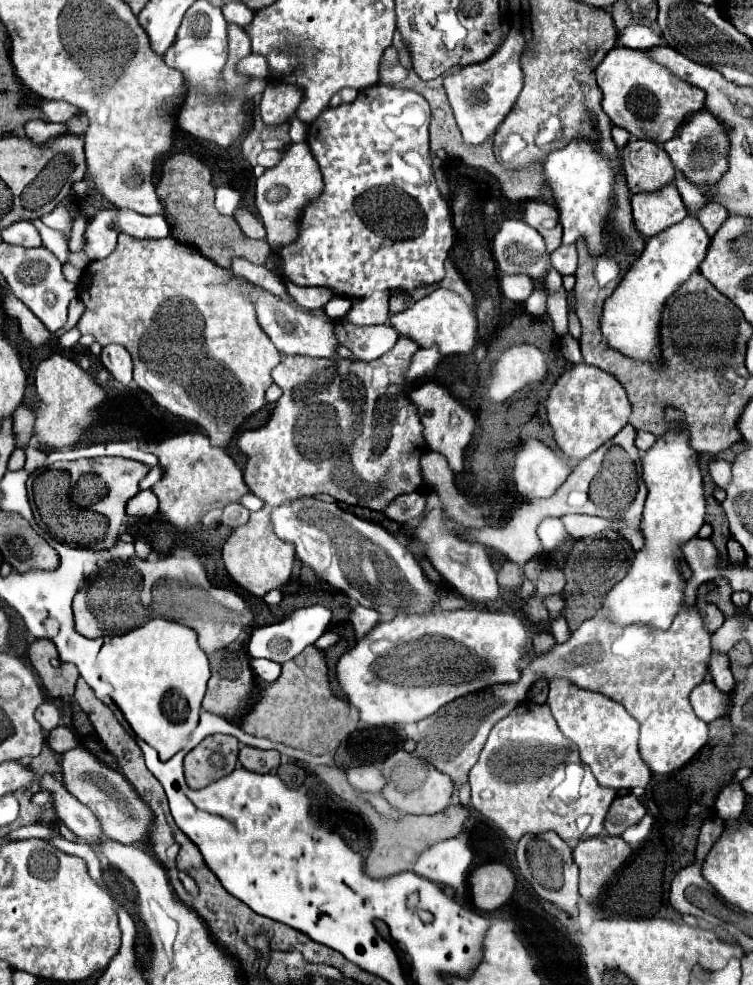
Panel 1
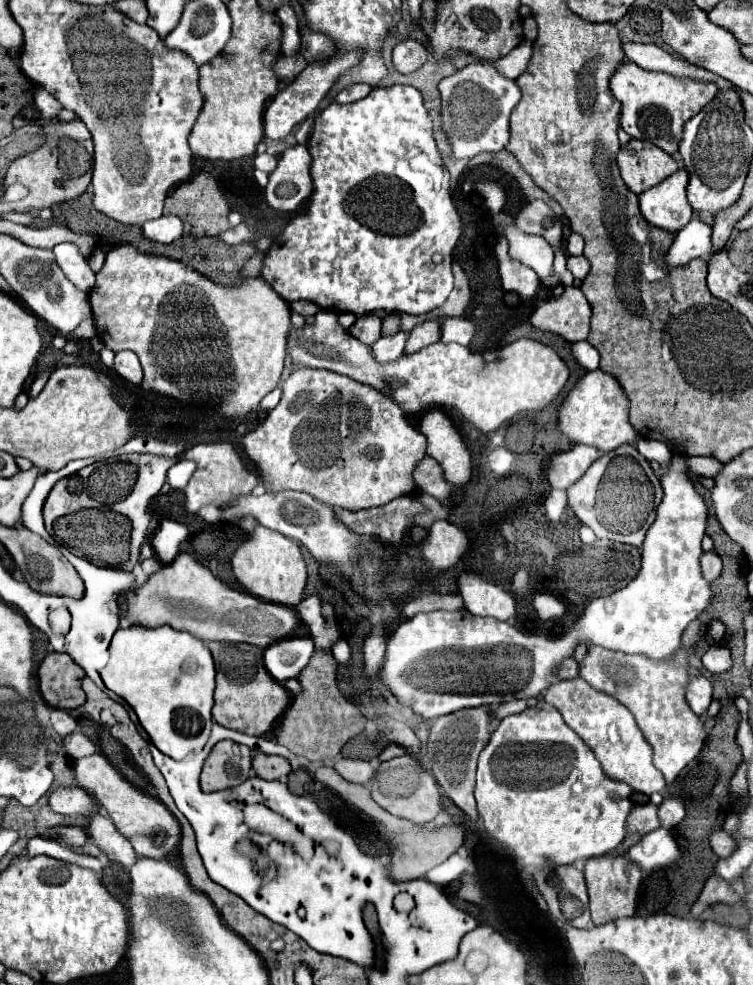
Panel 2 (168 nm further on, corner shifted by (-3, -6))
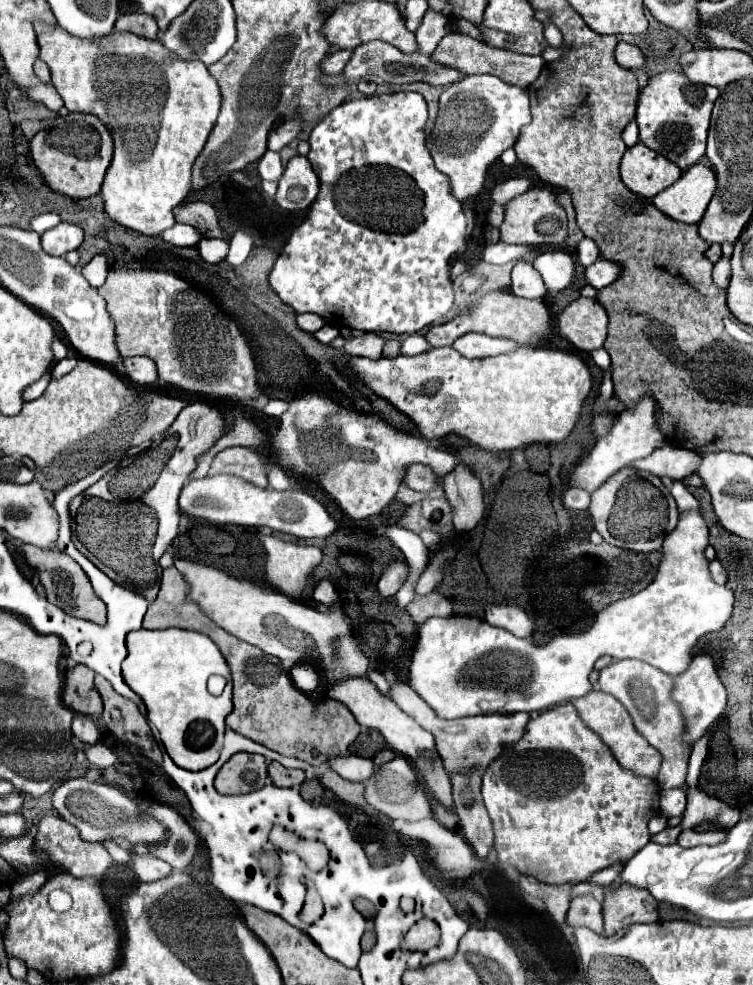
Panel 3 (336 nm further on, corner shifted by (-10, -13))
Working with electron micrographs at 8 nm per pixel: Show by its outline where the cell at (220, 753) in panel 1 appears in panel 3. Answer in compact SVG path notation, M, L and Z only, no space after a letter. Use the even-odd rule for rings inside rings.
M234 754L216 776L216 790L220 794L248 794L264 788L268 780L268 764L260 754Z

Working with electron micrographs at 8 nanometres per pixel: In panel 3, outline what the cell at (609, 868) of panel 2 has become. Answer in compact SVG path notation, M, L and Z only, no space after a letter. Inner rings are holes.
M608 888L604 898L604 934L614 936L618 930L636 922L656 922L658 902L640 888Z

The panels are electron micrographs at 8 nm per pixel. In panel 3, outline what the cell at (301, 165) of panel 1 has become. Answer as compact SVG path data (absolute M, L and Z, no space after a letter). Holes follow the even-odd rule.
M292 158L278 182L276 204L284 210L304 210L314 202L316 194L316 174L308 158Z

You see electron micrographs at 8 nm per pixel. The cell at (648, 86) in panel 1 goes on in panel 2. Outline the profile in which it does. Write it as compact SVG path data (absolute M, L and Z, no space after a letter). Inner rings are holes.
M623 61L615 69L609 81L609 87L615 99L621 103L619 127L625 133L629 133L633 139L651 141L659 149L665 149L669 137L679 139L683 131L683 123L691 119L695 113L699 113L719 91L711 83L701 83L693 79L677 79L667 73L645 71L633 61Z

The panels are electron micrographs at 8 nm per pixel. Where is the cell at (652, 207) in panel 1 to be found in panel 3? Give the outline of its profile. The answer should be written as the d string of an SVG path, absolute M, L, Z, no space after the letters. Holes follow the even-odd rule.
M698 162L678 182L654 196L654 206L666 216L684 224L698 224L716 190L716 172L710 164Z

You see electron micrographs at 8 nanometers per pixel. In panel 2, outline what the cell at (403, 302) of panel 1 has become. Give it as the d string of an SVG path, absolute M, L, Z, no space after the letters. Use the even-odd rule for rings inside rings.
M391 313L383 319L383 335L395 335L401 327L401 319L397 313Z

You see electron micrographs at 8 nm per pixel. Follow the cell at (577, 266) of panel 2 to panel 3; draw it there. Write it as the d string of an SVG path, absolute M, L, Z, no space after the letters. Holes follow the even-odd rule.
M598 260L598 264L592 264L590 268L586 268L588 284L592 284L598 290L612 284L616 278L620 278L620 274L622 274L622 268L610 260Z

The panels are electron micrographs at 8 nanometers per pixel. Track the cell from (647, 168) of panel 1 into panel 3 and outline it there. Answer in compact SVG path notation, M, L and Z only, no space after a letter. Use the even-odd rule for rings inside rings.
M642 142L628 148L620 164L620 178L626 188L644 198L654 198L666 186L672 186L680 174L678 166Z

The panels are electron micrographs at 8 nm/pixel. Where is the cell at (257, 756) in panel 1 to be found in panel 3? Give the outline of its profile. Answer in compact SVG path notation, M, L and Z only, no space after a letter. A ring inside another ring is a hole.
M272 762L268 766L268 776L272 778L272 782L276 786L284 786L284 788L298 788L302 782L304 782L304 772L302 770L290 770L290 768L284 768L282 764L278 762Z

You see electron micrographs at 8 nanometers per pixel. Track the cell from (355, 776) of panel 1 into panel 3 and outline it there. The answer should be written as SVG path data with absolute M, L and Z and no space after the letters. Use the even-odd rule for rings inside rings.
M342 756L342 758L332 758L328 760L328 766L338 772L342 778L352 780L352 782L364 782L368 780L376 766L370 758L362 758L362 756Z

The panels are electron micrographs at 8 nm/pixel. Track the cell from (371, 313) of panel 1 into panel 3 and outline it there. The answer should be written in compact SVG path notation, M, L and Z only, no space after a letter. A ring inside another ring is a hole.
M362 334L358 338L348 340L344 344L344 352L350 356L378 360L382 356L382 346L384 346L384 340L378 334Z

